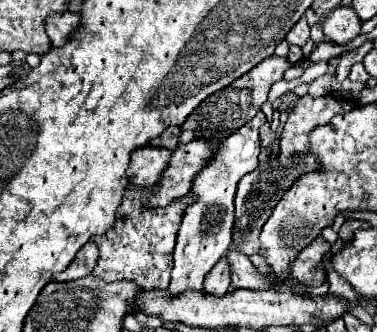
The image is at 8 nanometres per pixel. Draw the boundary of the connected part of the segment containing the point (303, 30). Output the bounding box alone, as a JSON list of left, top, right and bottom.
[287,17,309,47]

